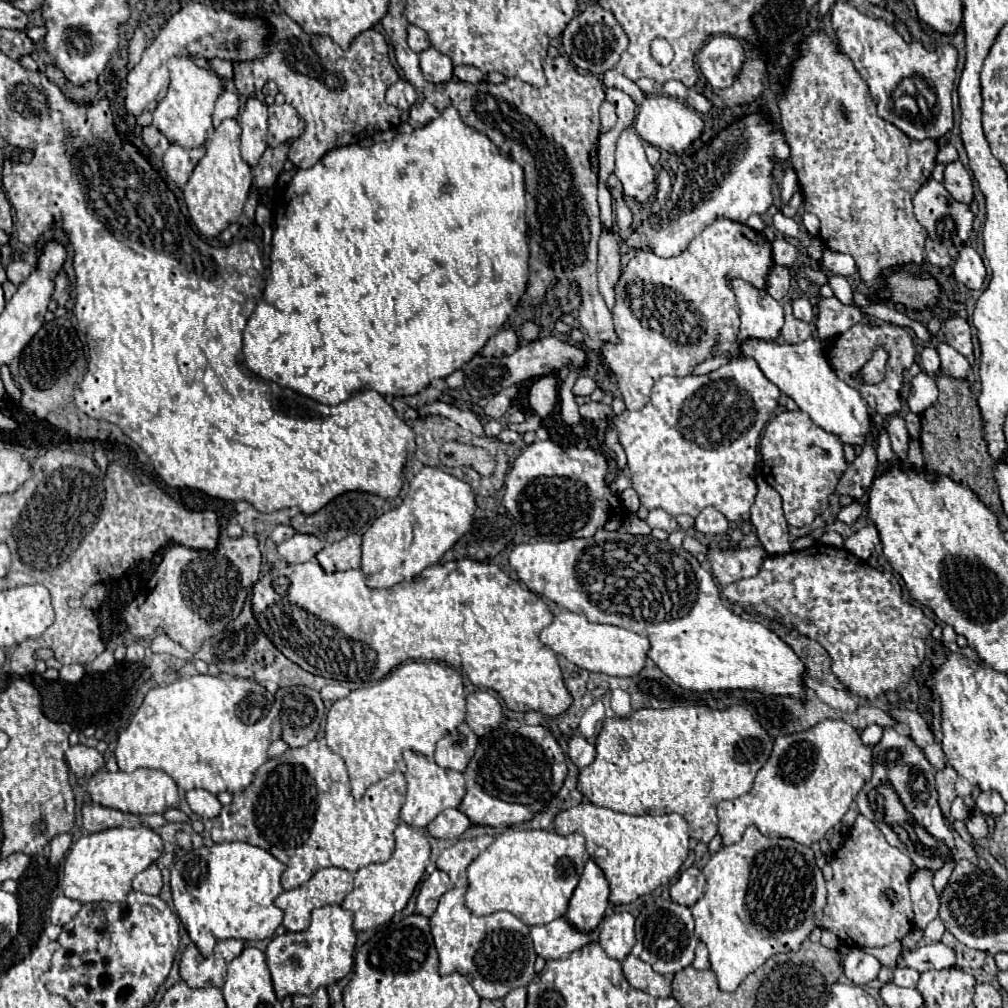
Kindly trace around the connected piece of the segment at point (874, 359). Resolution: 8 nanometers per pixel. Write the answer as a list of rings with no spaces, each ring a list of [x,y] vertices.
[[[874,347],[872,357],[866,361],[866,365],[854,377],[868,385],[880,383],[886,373],[886,361],[888,361],[888,351],[884,347]]]

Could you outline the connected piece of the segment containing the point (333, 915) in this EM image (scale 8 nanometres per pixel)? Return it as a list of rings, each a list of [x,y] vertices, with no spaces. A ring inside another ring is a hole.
[[[340,905],[314,909],[308,929],[278,935],[264,951],[276,997],[282,1001],[286,995],[312,995],[316,989],[328,987],[346,977],[354,965],[354,943],[356,931],[352,927],[350,911],[342,909]]]

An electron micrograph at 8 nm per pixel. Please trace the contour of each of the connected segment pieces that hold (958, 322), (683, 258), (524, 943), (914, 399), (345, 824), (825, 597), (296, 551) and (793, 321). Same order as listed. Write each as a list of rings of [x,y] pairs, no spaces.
[[[952,317],[944,323],[942,331],[944,331],[944,341],[952,345],[956,351],[960,351],[962,355],[972,353],[972,333],[970,333],[970,325],[966,323],[966,319]]]
[[[718,219],[710,227],[706,227],[686,251],[678,257],[662,259],[658,255],[650,255],[650,251],[638,251],[626,269],[622,271],[616,283],[616,303],[612,307],[614,329],[618,341],[604,343],[602,355],[616,377],[616,385],[626,401],[626,409],[642,409],[648,399],[656,379],[662,375],[686,377],[692,373],[692,367],[702,363],[712,355],[724,355],[732,349],[738,337],[740,319],[738,319],[738,303],[734,291],[728,287],[728,279],[738,275],[754,287],[764,287],[764,277],[772,265],[772,247],[762,235],[754,229],[748,229],[742,223],[730,219]]]
[[[450,889],[442,895],[436,913],[430,917],[434,945],[440,957],[440,975],[460,973],[472,979],[482,999],[504,999],[516,987],[526,987],[534,977],[534,947],[530,943],[530,927],[508,911],[476,917],[464,905],[466,889]]]
[[[920,371],[912,383],[910,383],[910,395],[908,395],[908,407],[912,413],[922,413],[926,407],[930,407],[938,397],[938,387],[934,383],[934,377]]]
[[[324,707],[324,717],[320,719],[316,737],[298,749],[288,749],[282,757],[266,761],[262,767],[256,769],[254,781],[240,793],[234,793],[234,801],[226,807],[222,807],[218,819],[212,823],[212,841],[224,843],[224,841],[244,841],[254,847],[266,849],[270,855],[274,855],[280,863],[286,865],[286,871],[282,873],[282,887],[294,889],[306,883],[316,869],[322,867],[340,867],[350,873],[356,873],[360,867],[366,867],[370,863],[384,863],[390,859],[394,851],[394,829],[400,823],[400,809],[408,795],[406,787],[406,775],[392,773],[386,779],[380,781],[380,787],[368,787],[364,793],[364,799],[356,801],[350,795],[350,783],[346,765],[340,755],[332,753],[326,747],[326,717],[329,709]]]
[[[816,543],[816,547],[808,547],[804,551],[766,557],[756,577],[726,585],[724,597],[744,611],[754,609],[764,617],[776,619],[786,627],[816,639],[832,657],[832,673],[844,681],[852,695],[870,701],[886,691],[898,691],[908,685],[914,669],[920,667],[926,657],[926,643],[934,629],[934,621],[928,619],[920,607],[902,599],[902,589],[890,571],[876,569],[850,551],[824,543]]]
[[[296,533],[294,537],[290,537],[278,545],[278,555],[286,563],[306,563],[306,561],[314,559],[314,555],[322,547],[324,547],[324,543],[320,539],[314,539],[314,535]]]
[[[790,299],[784,303],[784,319],[786,319],[786,323],[782,327],[782,339],[786,343],[802,343],[804,339],[810,337],[810,333],[812,333],[810,325],[792,315],[792,301]]]

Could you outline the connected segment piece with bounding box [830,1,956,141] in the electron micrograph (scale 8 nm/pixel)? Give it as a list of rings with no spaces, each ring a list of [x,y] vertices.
[[[834,3],[832,27],[838,49],[848,55],[870,87],[878,115],[894,123],[910,139],[938,139],[952,129],[952,89],[956,79],[956,49],[952,45],[926,51],[918,41],[906,43],[884,19],[862,15],[852,3]]]

